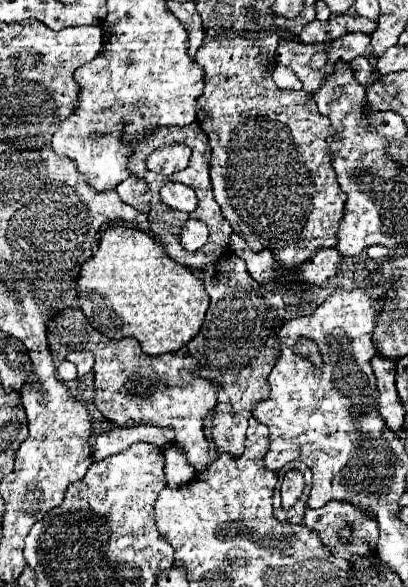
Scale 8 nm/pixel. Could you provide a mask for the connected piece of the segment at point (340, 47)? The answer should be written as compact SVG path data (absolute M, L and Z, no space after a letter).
M348 33L344 37L334 39L334 43L330 43L332 47L332 61L344 61L350 63L354 57L364 55L368 59L374 57L372 47L370 47L370 35L366 33Z

